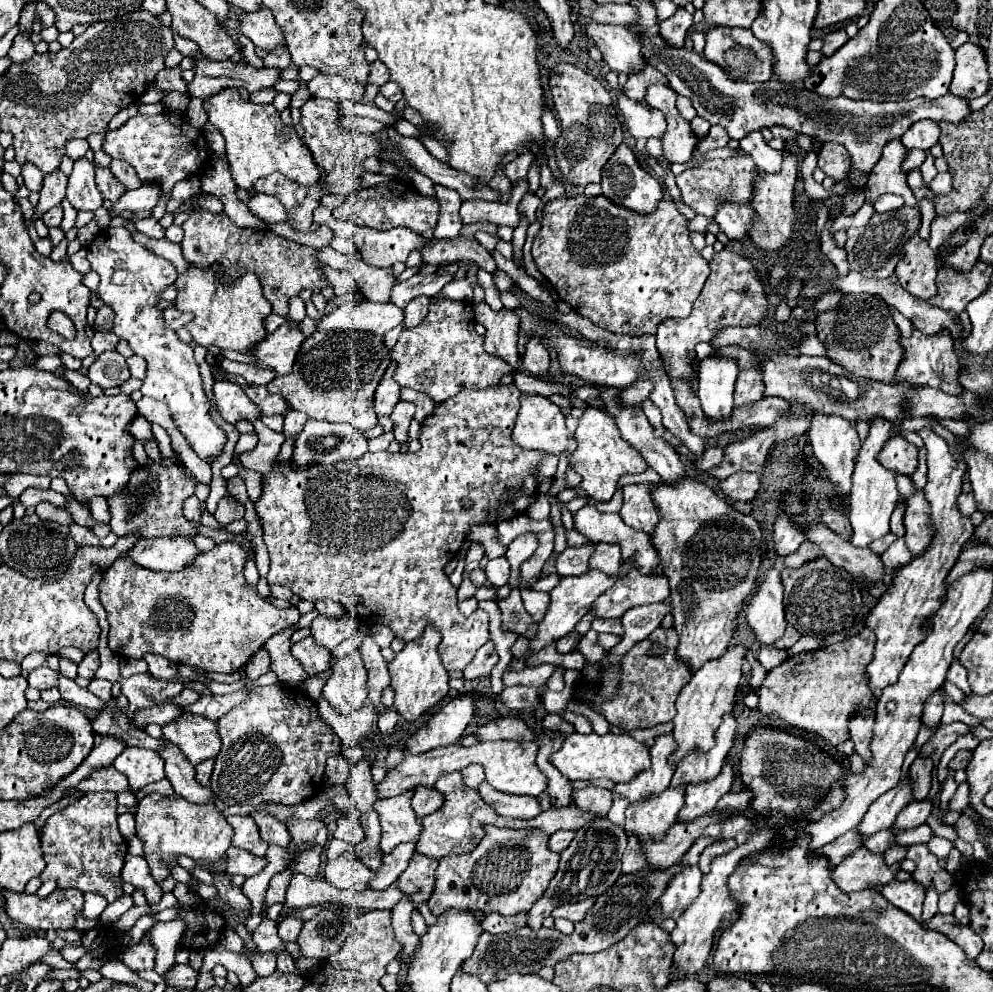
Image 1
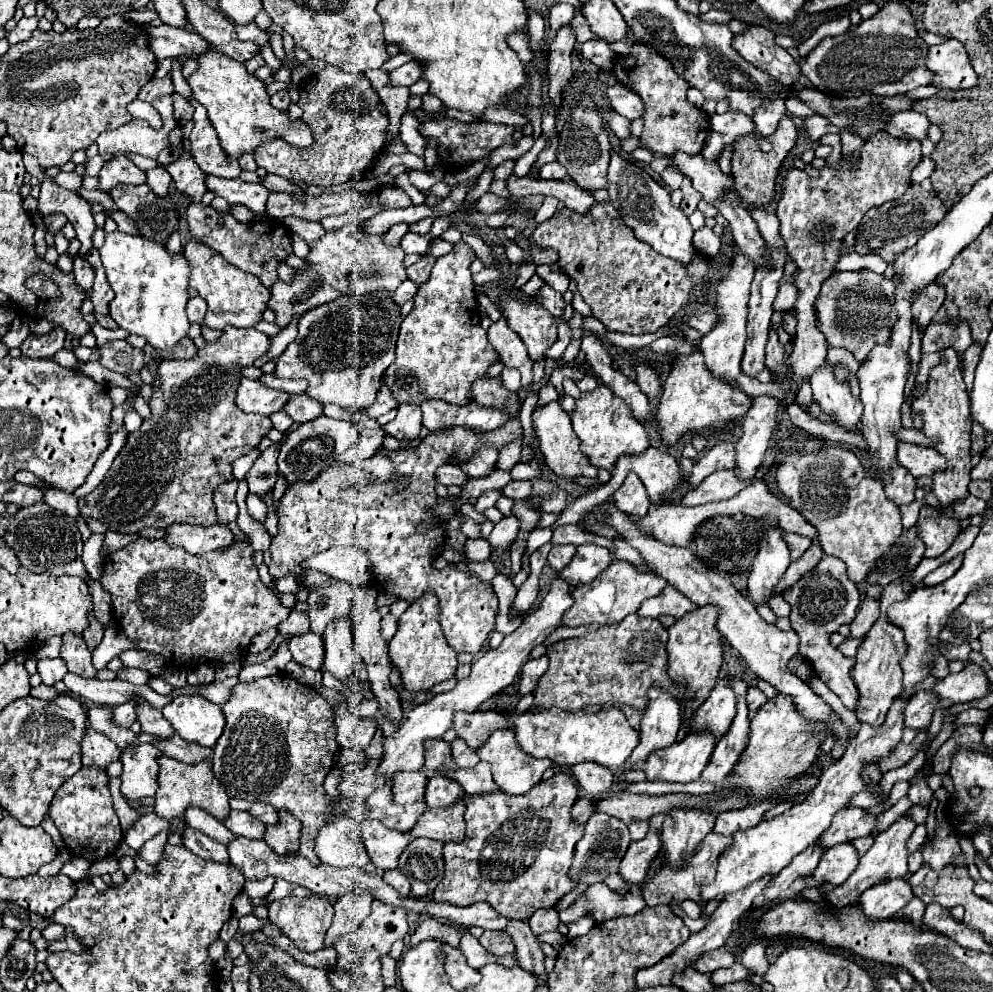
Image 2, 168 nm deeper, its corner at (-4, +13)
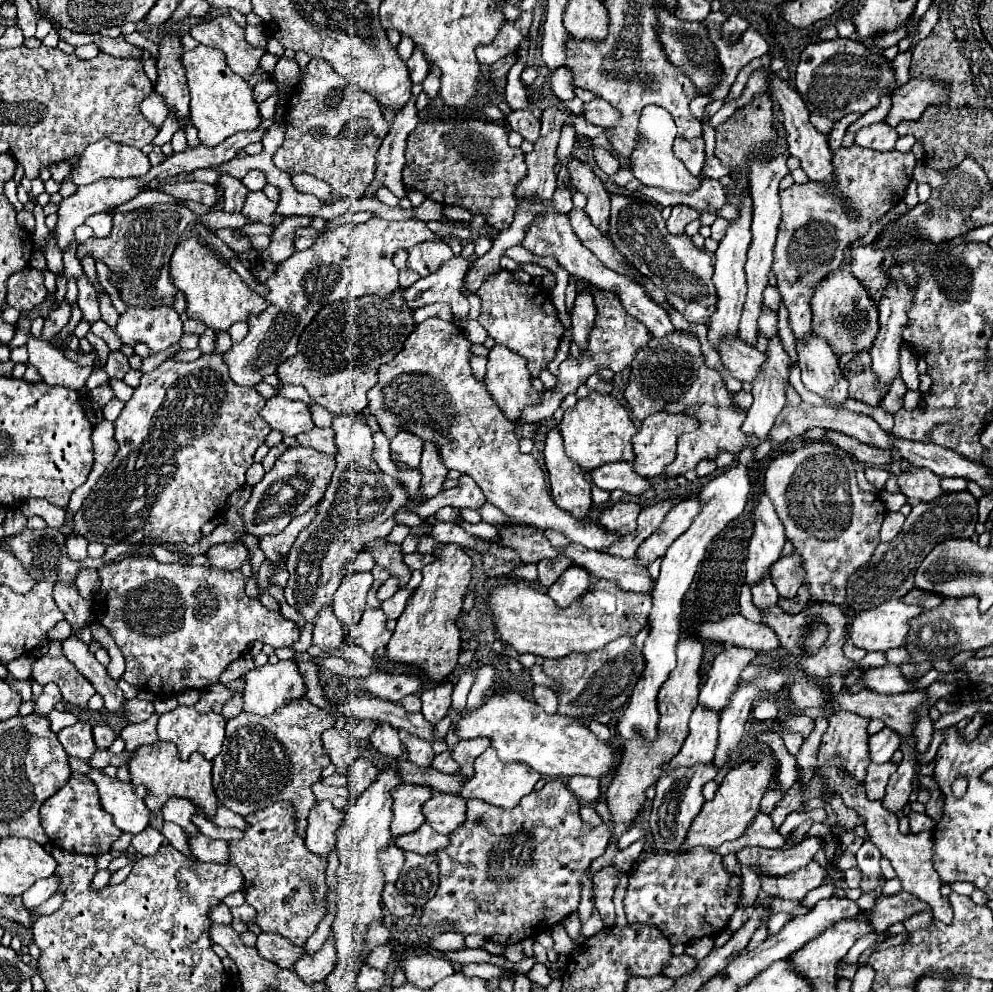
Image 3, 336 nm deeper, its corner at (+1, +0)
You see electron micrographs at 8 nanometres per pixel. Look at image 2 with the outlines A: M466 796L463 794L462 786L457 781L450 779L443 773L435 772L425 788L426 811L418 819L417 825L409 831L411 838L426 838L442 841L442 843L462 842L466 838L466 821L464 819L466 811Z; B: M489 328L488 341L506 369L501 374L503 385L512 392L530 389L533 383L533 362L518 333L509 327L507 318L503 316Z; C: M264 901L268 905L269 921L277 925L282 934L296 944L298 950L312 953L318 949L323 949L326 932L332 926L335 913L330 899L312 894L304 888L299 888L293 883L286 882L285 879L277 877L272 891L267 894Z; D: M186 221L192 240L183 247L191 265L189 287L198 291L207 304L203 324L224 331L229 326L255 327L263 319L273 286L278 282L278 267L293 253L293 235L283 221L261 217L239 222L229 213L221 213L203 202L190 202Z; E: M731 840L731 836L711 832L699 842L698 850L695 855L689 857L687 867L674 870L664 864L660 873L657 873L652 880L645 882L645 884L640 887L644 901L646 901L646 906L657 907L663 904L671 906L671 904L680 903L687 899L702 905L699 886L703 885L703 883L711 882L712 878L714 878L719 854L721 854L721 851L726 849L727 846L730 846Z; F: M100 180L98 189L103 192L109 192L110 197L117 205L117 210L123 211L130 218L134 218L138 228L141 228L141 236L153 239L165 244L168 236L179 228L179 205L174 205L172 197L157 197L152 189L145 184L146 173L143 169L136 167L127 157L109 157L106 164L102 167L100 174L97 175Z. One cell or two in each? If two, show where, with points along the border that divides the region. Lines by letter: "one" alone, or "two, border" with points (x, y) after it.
A: two, border (463, 795), (456, 802), (448, 806), (427, 808)
B: two, border (506, 370), (515, 369), (520, 374), (520, 384), (522, 387)
C: two, border (311, 894), (301, 898), (287, 895), (267, 904)
D: two, border (192, 240), (198, 240), (207, 246), (211, 246), (239, 268), (252, 272), (268, 290)
E: one
F: two, border (144, 183), (120, 183), (113, 186), (109, 191)

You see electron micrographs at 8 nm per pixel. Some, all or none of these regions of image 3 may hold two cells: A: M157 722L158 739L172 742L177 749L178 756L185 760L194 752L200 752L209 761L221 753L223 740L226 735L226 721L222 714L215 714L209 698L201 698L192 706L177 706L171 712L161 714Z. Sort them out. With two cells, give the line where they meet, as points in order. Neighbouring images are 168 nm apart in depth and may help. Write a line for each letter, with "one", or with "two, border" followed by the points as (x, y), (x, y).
A: one

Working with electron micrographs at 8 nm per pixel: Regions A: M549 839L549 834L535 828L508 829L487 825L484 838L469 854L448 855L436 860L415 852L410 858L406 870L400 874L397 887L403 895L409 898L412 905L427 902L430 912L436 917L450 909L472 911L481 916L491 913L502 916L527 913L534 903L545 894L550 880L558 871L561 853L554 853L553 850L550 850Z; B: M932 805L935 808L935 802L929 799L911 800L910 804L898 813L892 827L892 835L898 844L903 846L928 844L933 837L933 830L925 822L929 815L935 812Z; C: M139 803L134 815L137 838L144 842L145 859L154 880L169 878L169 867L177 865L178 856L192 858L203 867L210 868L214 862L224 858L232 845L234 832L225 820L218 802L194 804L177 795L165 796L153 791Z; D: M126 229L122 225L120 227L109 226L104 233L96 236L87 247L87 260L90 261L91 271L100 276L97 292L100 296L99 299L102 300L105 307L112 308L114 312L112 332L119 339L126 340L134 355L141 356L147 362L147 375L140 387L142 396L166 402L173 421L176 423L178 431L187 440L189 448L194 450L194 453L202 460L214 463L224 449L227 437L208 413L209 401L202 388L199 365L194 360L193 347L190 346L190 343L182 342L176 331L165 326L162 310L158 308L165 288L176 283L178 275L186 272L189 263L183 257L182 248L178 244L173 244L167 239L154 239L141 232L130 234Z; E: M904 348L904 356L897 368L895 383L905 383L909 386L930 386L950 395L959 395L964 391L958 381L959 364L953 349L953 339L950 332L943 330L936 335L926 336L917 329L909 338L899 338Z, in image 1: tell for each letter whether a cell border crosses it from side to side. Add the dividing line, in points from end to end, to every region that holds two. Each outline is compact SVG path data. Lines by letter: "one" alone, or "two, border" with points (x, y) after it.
A: two, border (438, 860), (434, 874), (434, 886), (427, 902)
B: two, border (924, 823), (908, 829), (900, 829), (893, 834)
C: one
D: two, border (131, 234), (135, 241), (143, 245), (150, 252), (168, 260), (178, 274)
E: one

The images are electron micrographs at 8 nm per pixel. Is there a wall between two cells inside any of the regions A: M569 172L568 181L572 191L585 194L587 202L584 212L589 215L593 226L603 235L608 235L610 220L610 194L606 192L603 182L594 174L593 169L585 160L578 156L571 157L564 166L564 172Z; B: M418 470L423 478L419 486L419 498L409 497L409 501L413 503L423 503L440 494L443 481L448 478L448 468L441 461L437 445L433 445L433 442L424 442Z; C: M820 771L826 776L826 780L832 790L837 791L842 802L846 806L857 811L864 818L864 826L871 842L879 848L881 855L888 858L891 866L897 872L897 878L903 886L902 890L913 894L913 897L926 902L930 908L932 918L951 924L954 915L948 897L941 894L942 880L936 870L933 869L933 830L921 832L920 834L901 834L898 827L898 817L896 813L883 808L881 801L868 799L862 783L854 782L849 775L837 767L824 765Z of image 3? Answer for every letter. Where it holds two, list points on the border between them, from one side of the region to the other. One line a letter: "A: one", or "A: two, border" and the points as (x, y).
A: one
B: one
C: one

